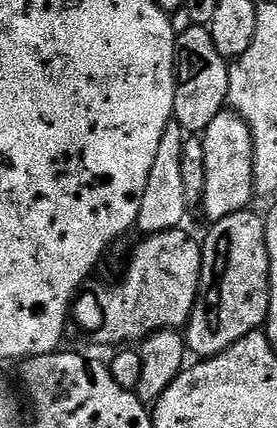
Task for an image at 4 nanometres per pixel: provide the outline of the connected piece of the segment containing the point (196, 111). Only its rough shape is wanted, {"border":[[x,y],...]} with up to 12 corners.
{"border":[[205,26],[176,38],[173,121],[201,135],[230,97]]}

